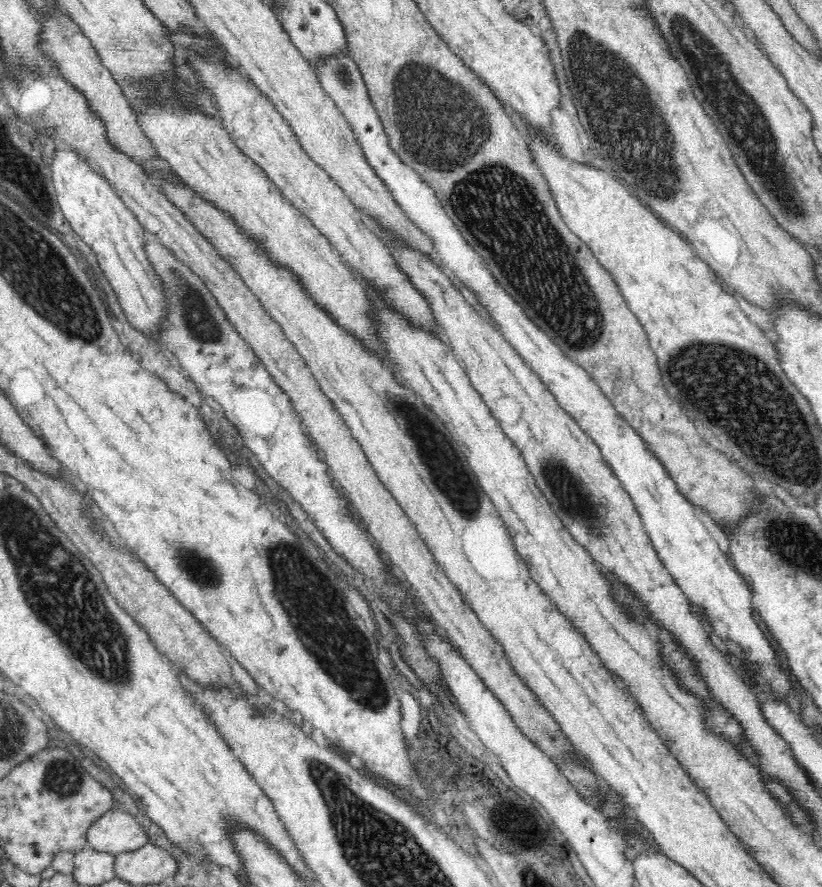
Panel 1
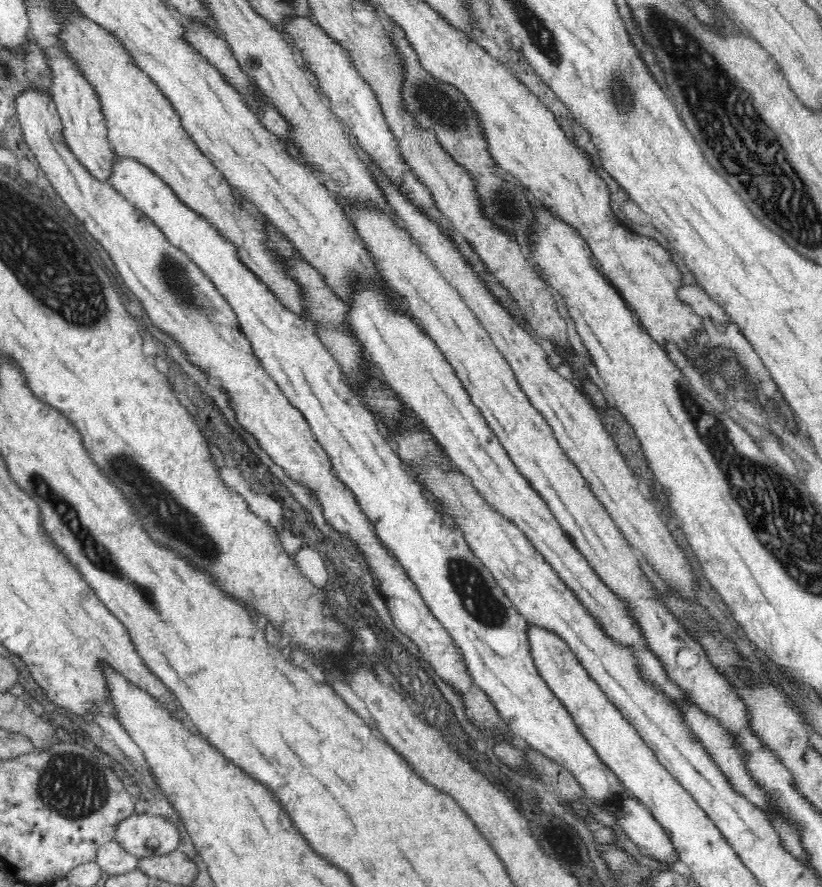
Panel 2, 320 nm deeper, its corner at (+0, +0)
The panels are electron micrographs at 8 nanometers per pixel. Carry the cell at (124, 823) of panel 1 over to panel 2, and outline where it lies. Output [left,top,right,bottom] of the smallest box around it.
[115,813,180,858]

